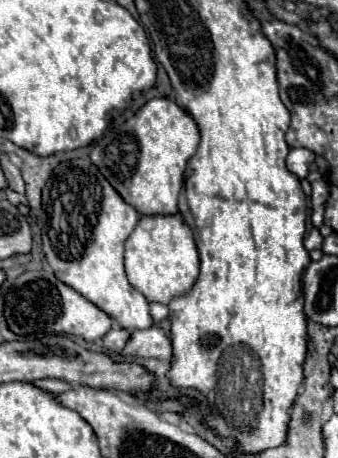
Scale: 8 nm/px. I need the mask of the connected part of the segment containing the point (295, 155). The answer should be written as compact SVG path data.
M291 149L287 155L287 169L299 179L307 177L309 165L315 161L315 153L309 149Z

